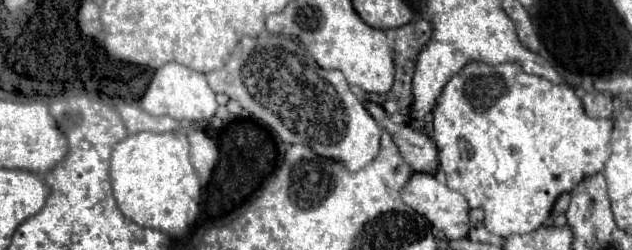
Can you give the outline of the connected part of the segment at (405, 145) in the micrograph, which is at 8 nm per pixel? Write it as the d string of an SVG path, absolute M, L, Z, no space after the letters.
M365 103L367 111L393 135L403 159L411 165L415 173L429 173L435 175L439 171L439 155L437 145L423 133L415 131L409 125L393 123L385 111L375 103Z

